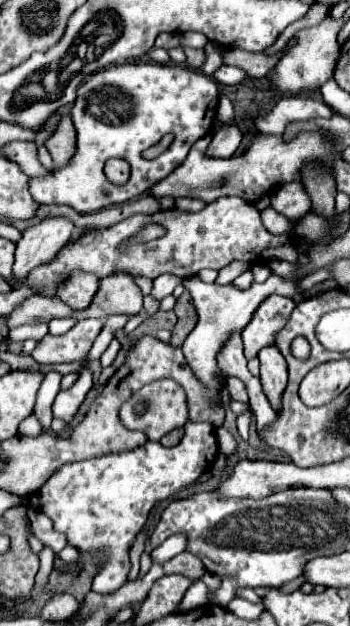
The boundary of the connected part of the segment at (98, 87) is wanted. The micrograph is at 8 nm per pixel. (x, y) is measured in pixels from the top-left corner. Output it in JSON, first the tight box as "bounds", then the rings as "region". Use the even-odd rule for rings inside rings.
{"bounds":[30,63,218,213],"region":[[[124,63],[124,65],[114,65],[106,67],[94,75],[90,75],[80,87],[78,87],[78,99],[72,107],[72,119],[78,131],[78,141],[76,141],[76,155],[72,157],[70,165],[64,169],[56,169],[48,177],[38,177],[30,181],[30,193],[38,203],[56,203],[56,205],[70,205],[78,213],[96,213],[108,205],[120,205],[126,203],[140,193],[148,191],[152,185],[168,177],[182,161],[186,159],[190,147],[204,137],[214,121],[206,119],[206,111],[212,105],[212,115],[216,113],[218,105],[218,83],[186,65],[158,65],[158,63]],[[164,133],[172,133],[174,141],[170,147],[156,159],[146,161],[142,159],[142,151],[152,147],[154,143],[160,141]],[[112,157],[126,159],[132,165],[132,177],[126,185],[118,187],[112,185],[106,175],[104,175],[104,163]]]}

